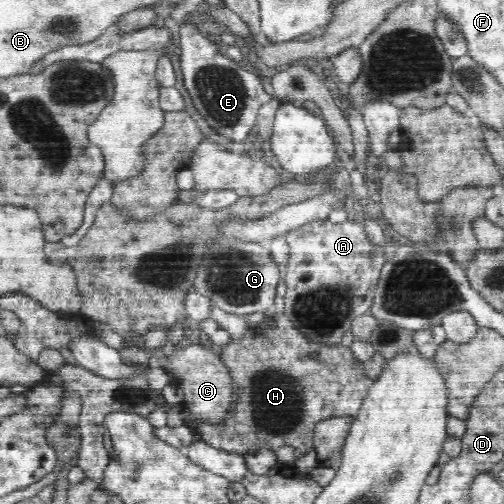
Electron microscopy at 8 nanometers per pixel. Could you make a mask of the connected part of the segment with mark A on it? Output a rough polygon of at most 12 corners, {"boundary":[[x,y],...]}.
{"boundary":[[360,222],[284,234],[284,313],[340,345],[390,257]]}

